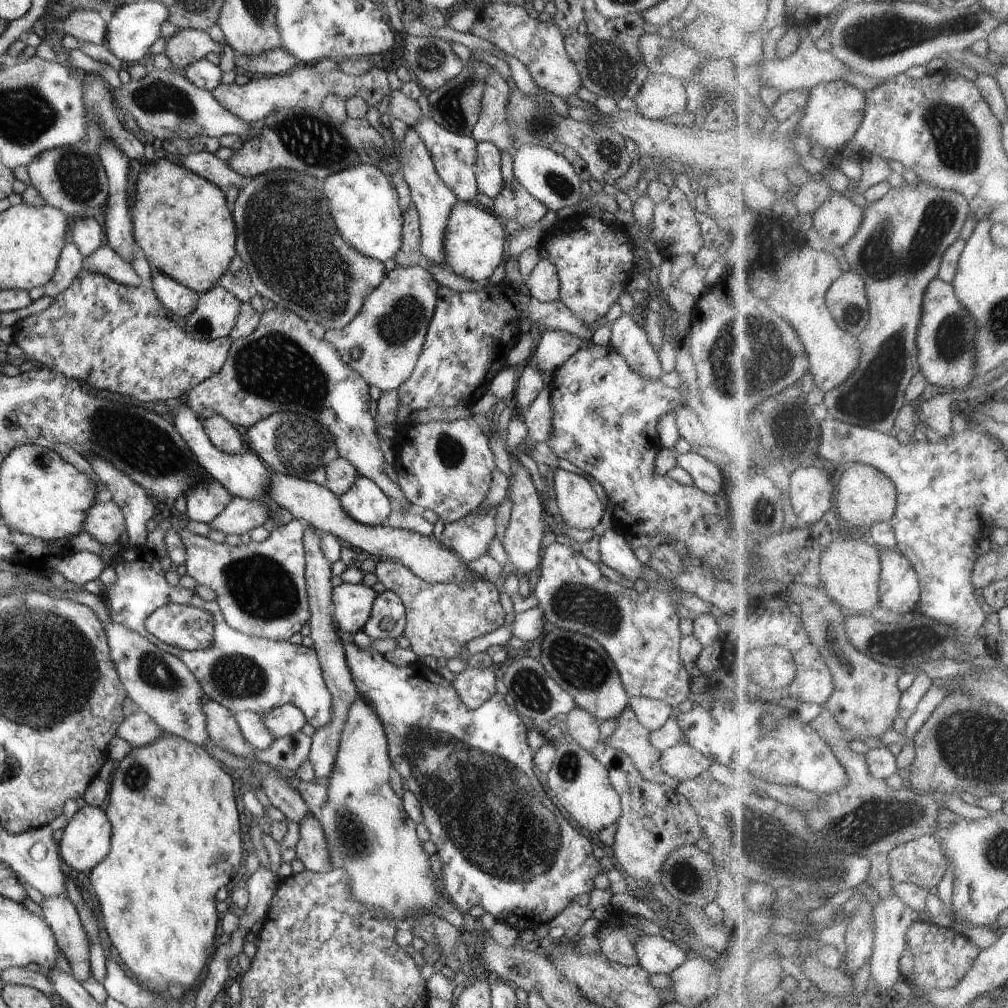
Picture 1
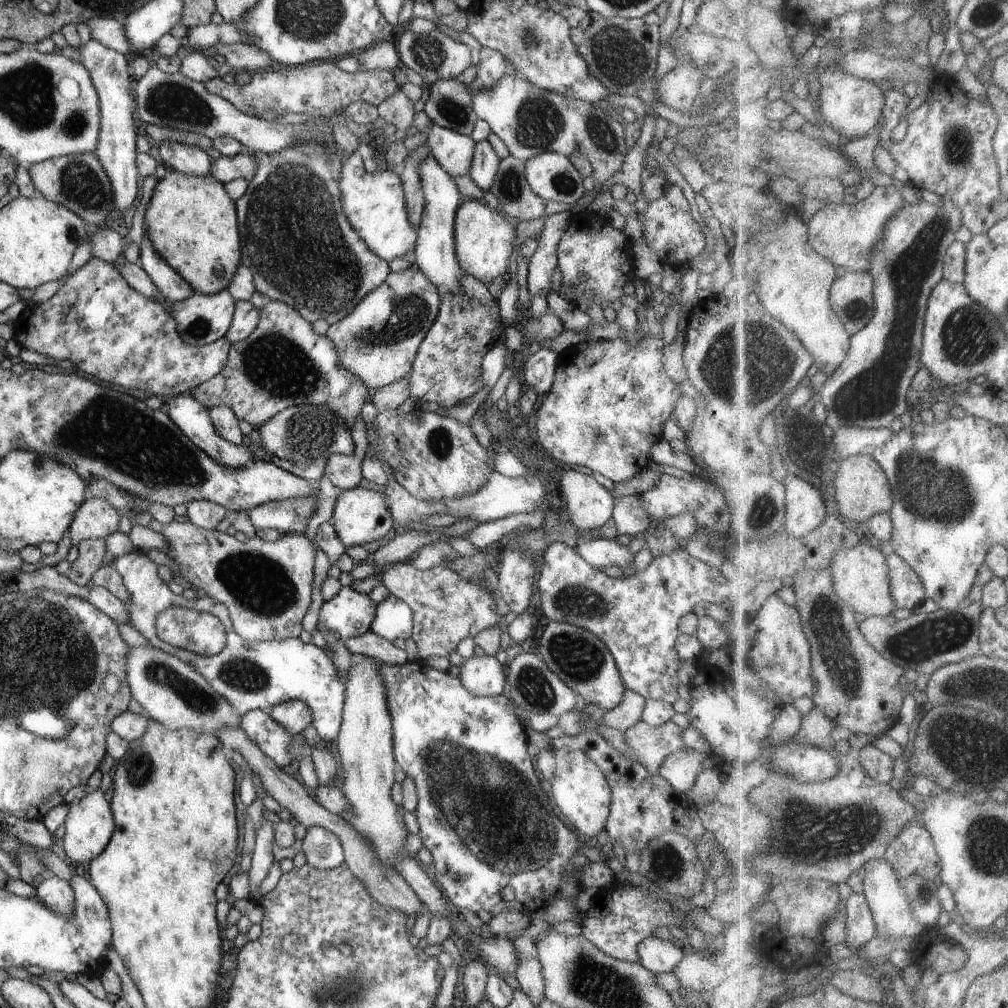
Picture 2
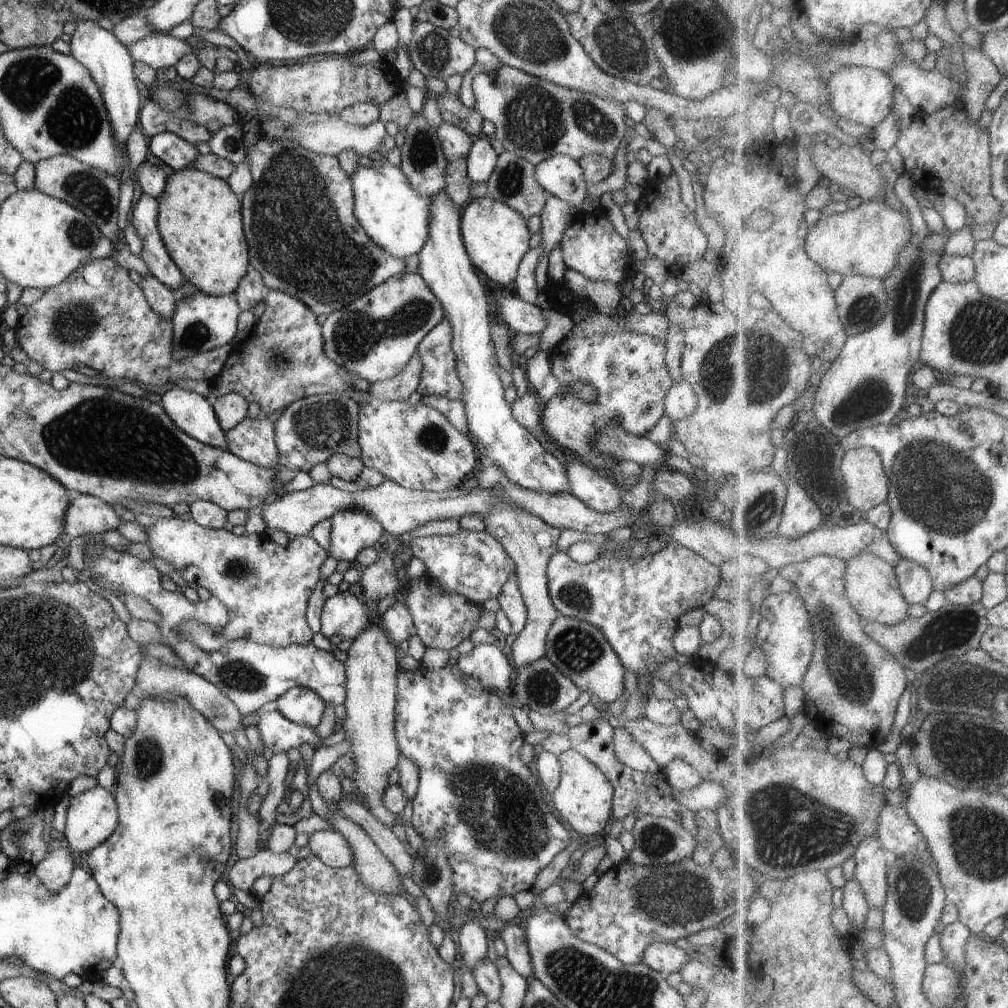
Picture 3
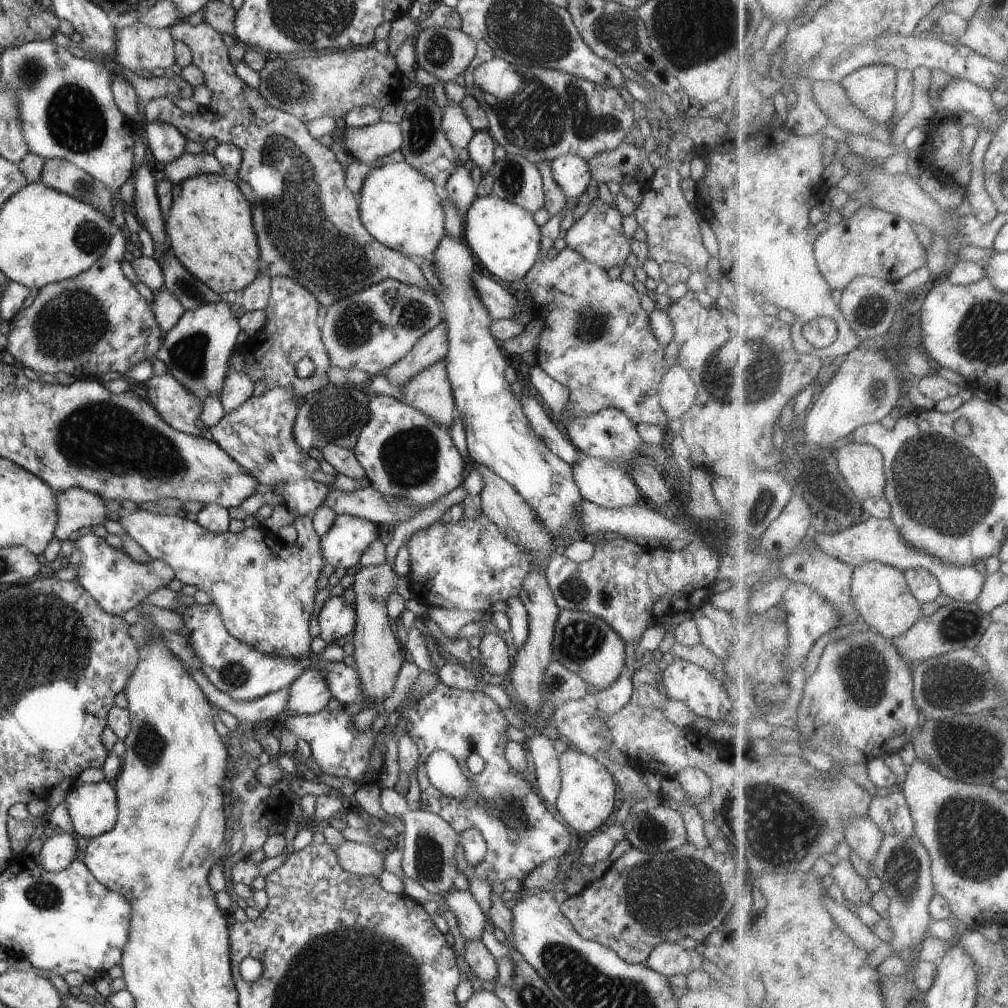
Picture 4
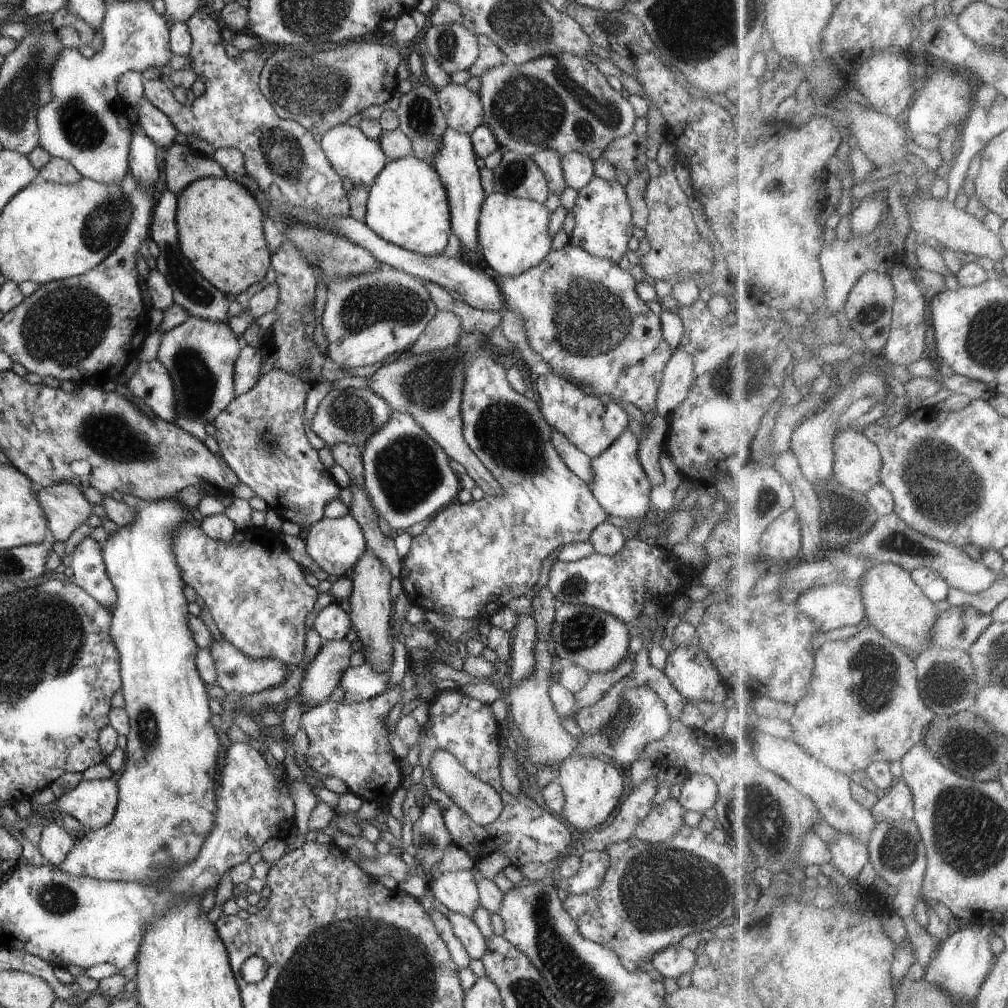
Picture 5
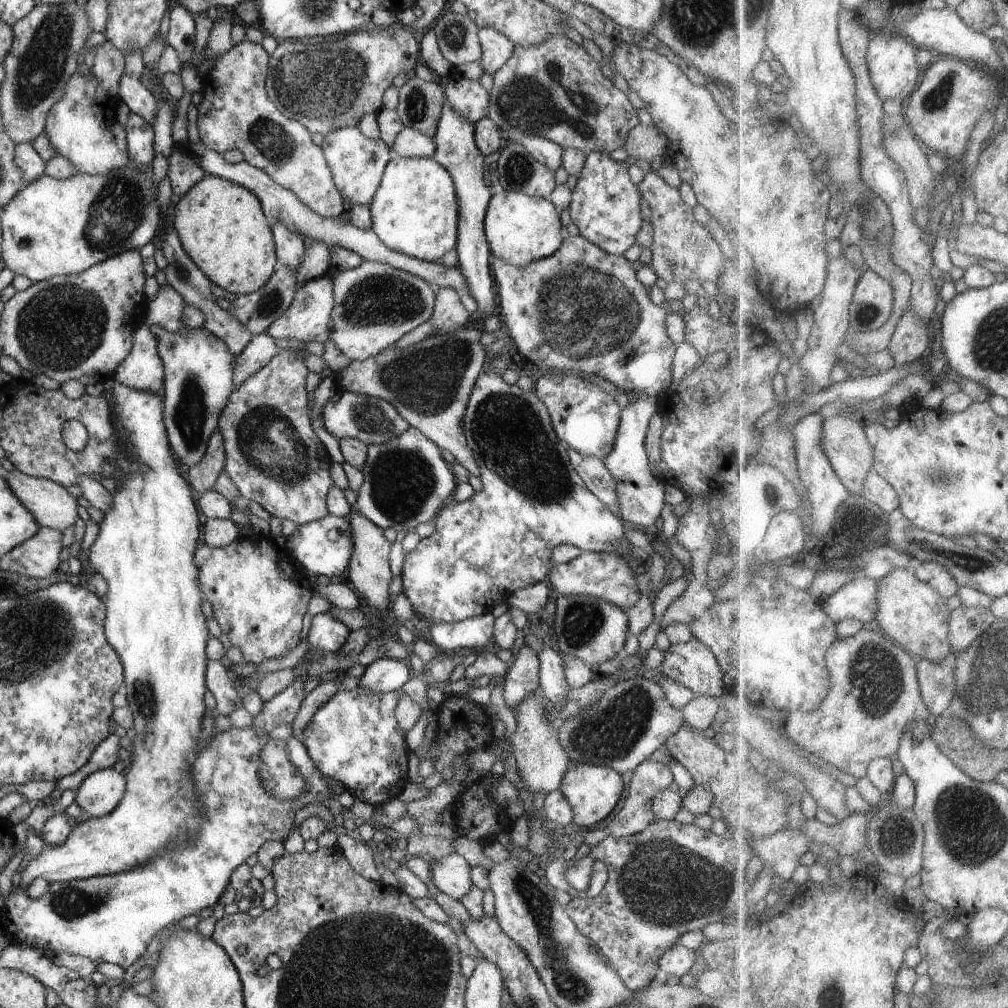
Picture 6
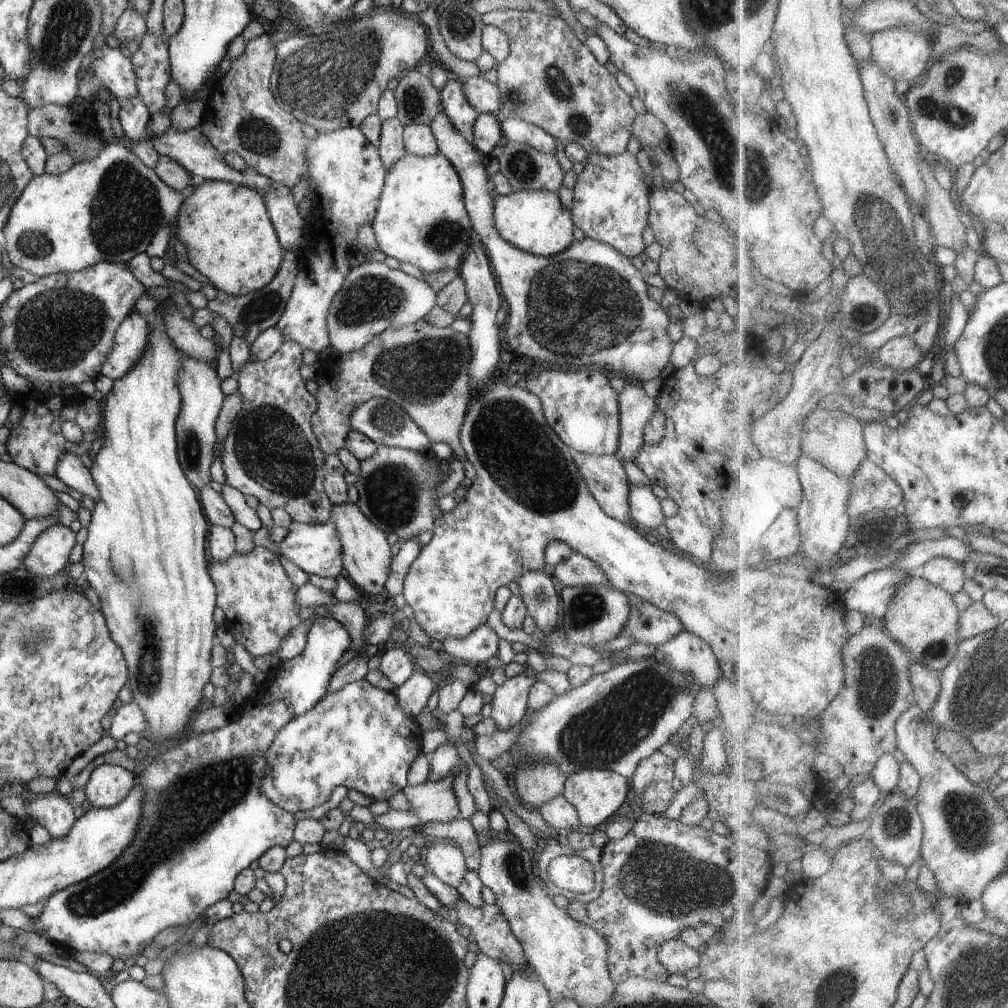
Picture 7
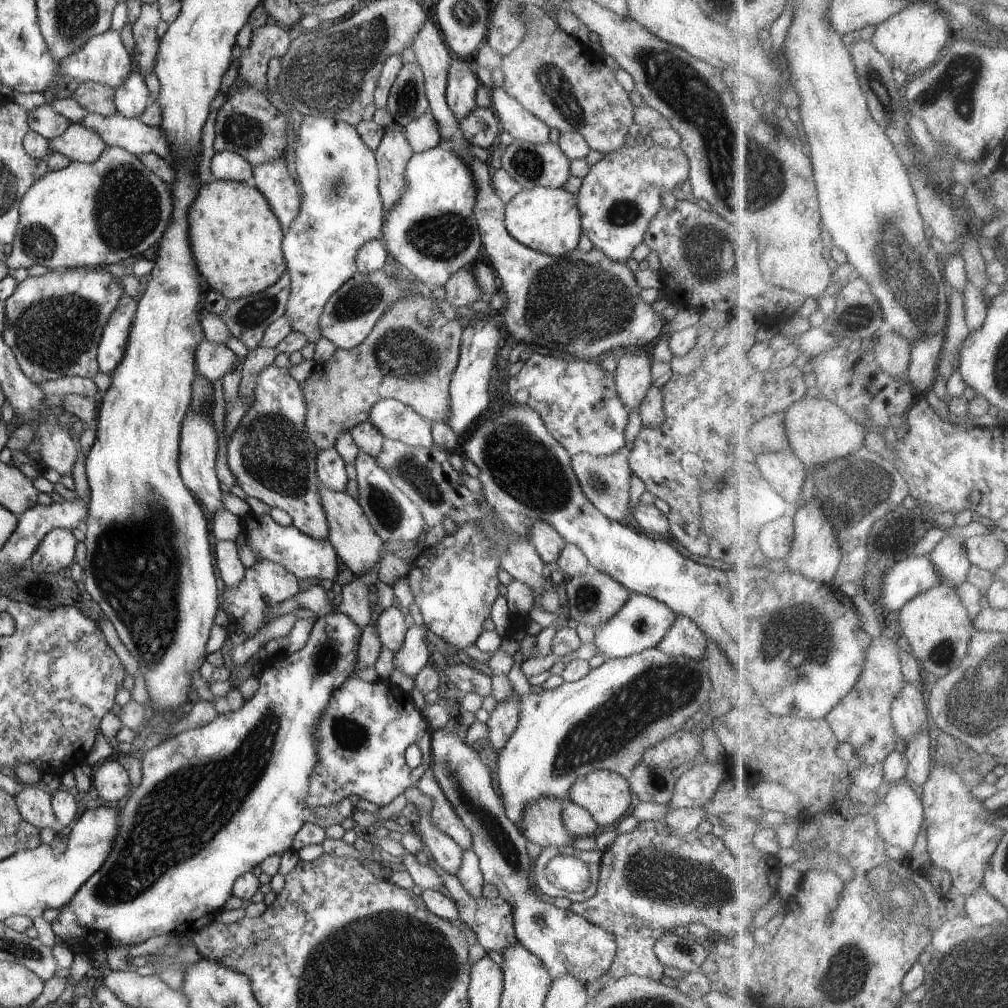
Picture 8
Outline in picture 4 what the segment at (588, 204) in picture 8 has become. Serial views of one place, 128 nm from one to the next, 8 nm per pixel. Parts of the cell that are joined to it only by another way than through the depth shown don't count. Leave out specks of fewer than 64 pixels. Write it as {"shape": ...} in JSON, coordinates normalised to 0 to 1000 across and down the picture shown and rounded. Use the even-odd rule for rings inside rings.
{"shape":[[[591,192],[585,198],[585,206],[574,218],[571,218],[567,224],[558,232],[563,245],[567,250],[573,250],[579,258],[599,266],[604,269],[605,266],[614,265],[620,268],[620,258],[625,252],[625,241],[619,235],[617,228],[617,211],[611,208],[607,202],[600,202],[595,198],[594,192]]]}

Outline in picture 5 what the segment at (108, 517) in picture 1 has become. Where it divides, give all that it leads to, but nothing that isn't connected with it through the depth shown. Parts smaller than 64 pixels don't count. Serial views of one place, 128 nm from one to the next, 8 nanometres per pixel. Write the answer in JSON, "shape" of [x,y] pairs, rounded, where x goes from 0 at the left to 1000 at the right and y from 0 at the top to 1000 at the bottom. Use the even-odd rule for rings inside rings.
{"shape":[[[58,479],[35,486],[36,494],[46,510],[48,525],[58,538],[65,538],[71,528],[92,509],[93,500],[84,493],[78,482]]]}

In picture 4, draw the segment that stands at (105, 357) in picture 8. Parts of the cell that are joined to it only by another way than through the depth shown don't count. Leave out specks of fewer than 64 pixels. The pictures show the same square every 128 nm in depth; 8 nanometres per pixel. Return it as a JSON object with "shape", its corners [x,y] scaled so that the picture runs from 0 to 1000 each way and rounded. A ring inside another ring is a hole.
{"shape":[[[168,370],[151,373],[145,377],[145,397],[155,407],[160,417],[173,427],[197,434],[202,426],[197,418],[198,400],[185,385]]]}

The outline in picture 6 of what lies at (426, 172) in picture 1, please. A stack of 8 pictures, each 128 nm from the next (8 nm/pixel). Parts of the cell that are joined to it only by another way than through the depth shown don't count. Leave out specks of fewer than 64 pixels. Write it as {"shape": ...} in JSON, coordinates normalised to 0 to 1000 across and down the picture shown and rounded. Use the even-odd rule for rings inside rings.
{"shape":[[[485,366],[480,367],[474,373],[474,377],[472,377],[472,381],[470,381],[470,385],[468,385],[466,390],[460,412],[459,428],[464,442],[470,448],[470,454],[476,464],[476,473],[480,484],[478,484],[477,488],[470,488],[462,497],[453,498],[448,496],[440,504],[438,504],[432,513],[433,522],[431,528],[426,533],[417,536],[415,542],[409,548],[402,550],[398,567],[399,589],[406,593],[409,605],[413,607],[415,612],[425,615],[425,617],[450,618],[488,607],[492,600],[491,598],[494,596],[502,597],[508,587],[538,576],[543,577],[546,564],[550,561],[550,558],[547,556],[548,546],[557,540],[565,540],[572,542],[577,547],[593,548],[593,550],[595,548],[601,548],[601,550],[609,548],[609,550],[614,552],[621,552],[621,546],[617,544],[619,530],[621,530],[617,516],[608,508],[605,508],[603,502],[581,484],[579,477],[565,458],[564,442],[552,433],[542,403],[532,393],[530,386],[527,386],[525,389],[518,388],[514,382],[504,382],[496,371],[490,370]]]}

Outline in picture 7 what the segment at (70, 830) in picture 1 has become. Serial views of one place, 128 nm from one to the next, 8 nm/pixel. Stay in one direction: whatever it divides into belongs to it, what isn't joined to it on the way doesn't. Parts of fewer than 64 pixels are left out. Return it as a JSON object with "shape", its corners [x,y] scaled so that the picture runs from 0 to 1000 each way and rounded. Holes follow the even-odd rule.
{"shape":[[[96,757],[83,780],[85,794],[93,803],[109,802],[123,794],[137,770],[118,759]]]}

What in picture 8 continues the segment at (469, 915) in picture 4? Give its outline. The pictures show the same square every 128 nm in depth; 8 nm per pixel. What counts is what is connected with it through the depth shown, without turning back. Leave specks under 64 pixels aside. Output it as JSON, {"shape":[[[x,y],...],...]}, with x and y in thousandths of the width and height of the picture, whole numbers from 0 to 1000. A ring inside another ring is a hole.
{"shape":[[[407,780],[400,787],[404,796],[415,804],[414,808],[410,809],[407,819],[417,827],[418,835],[421,835],[423,841],[427,843],[428,854],[433,855],[440,865],[452,869],[454,862],[458,859],[459,843],[444,827],[440,827],[437,821],[429,817],[427,813],[429,793],[411,780]]]}

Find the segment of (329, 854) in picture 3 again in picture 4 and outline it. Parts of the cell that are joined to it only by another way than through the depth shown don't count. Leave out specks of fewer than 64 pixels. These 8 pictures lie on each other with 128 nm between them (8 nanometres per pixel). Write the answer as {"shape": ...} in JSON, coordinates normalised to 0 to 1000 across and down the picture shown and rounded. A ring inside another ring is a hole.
{"shape":[[[343,834],[331,842],[337,860],[353,868],[376,869],[383,863],[383,846],[374,840]]]}

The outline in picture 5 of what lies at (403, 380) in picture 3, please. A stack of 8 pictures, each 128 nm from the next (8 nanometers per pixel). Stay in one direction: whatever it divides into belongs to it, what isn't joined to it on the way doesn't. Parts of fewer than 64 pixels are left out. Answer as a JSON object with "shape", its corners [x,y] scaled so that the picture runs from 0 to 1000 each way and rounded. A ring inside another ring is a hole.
{"shape":[[[434,309],[433,313],[425,320],[421,330],[404,348],[407,353],[415,353],[421,349],[442,347],[456,337],[459,325],[457,317],[448,310]]]}

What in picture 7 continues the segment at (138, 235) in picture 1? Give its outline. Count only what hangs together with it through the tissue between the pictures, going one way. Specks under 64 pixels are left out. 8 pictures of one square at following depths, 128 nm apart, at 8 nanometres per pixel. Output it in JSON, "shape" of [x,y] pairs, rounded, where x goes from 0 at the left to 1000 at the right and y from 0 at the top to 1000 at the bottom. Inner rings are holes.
{"shape":[[[203,179],[196,183],[181,200],[172,231],[181,240],[188,261],[206,276],[216,288],[240,294],[262,286],[276,270],[281,250],[272,223],[268,218],[261,194],[253,187],[224,180]]]}

